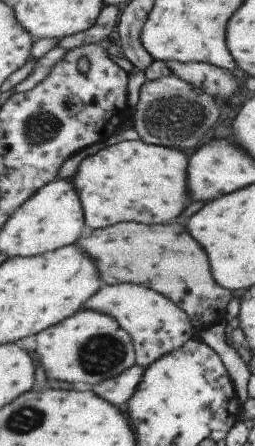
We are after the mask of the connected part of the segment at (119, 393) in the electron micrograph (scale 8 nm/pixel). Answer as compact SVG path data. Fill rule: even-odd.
M135 364L121 375L106 379L103 383L89 389L95 391L99 397L107 399L109 403L117 405L117 407L121 407L125 403L128 405L129 400L135 395L139 384L143 381L145 372L145 367Z

